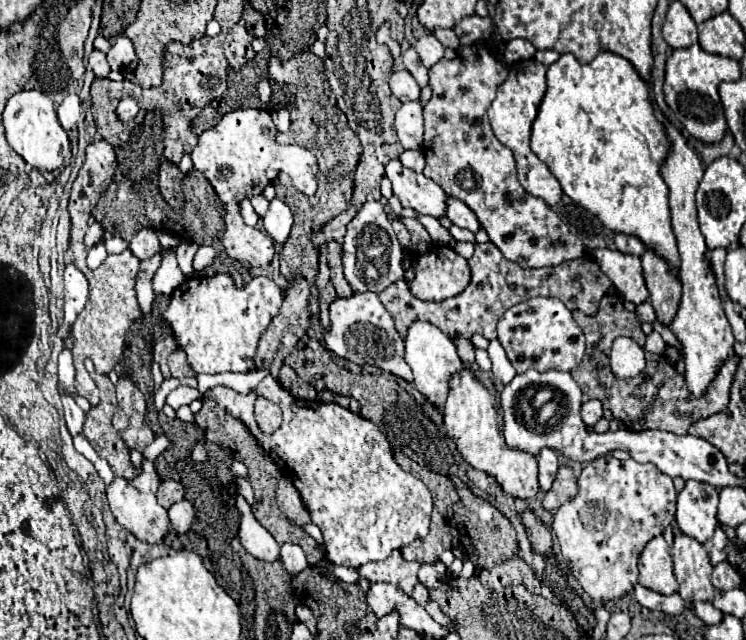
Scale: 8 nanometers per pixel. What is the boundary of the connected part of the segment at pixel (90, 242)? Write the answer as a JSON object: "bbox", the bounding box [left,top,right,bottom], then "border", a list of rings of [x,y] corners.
{"bbox":[85,222,103,250],"border":[[[93,222],[85,234],[85,248],[91,250],[97,242],[101,242],[101,238],[103,238],[103,226],[101,222]]]}

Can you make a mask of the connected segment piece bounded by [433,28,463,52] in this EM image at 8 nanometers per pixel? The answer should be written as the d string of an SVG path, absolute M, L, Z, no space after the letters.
M437 28L435 32L433 32L433 36L445 46L445 48L451 48L451 50L455 50L455 52L459 52L463 46L461 46L461 42L459 42L459 38L457 38L457 34L455 34L455 30L451 30L451 28Z

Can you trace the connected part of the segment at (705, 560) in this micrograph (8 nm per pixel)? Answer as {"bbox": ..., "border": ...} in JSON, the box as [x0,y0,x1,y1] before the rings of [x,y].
{"bbox":[673,534,715,608],"border":[[[675,534],[673,544],[673,562],[675,562],[675,578],[679,582],[679,594],[685,600],[685,606],[691,608],[693,602],[713,602],[715,588],[711,584],[711,562],[707,550],[697,540]]]}

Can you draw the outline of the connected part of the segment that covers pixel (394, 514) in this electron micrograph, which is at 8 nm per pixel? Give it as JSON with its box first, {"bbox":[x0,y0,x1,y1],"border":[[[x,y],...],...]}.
{"bbox":[211,374,433,568],"border":[[[271,374],[265,376],[257,390],[257,394],[265,396],[273,404],[277,404],[283,410],[283,424],[273,434],[259,432],[259,426],[253,418],[253,392],[251,394],[237,394],[235,390],[227,386],[215,386],[211,388],[211,400],[215,400],[223,410],[227,410],[231,416],[241,420],[249,432],[255,436],[259,446],[273,458],[273,462],[279,466],[281,474],[291,478],[295,488],[301,494],[301,500],[305,508],[309,510],[311,522],[319,526],[325,538],[325,552],[327,560],[337,566],[347,568],[359,568],[361,564],[373,562],[373,560],[385,560],[393,550],[399,550],[407,544],[411,544],[417,538],[425,538],[429,532],[429,518],[433,510],[433,500],[429,488],[421,482],[421,478],[403,472],[401,466],[395,462],[393,452],[389,448],[389,442],[385,434],[367,418],[339,406],[333,402],[307,402],[301,398],[295,398],[291,392],[287,392],[279,380],[275,380]]]}

